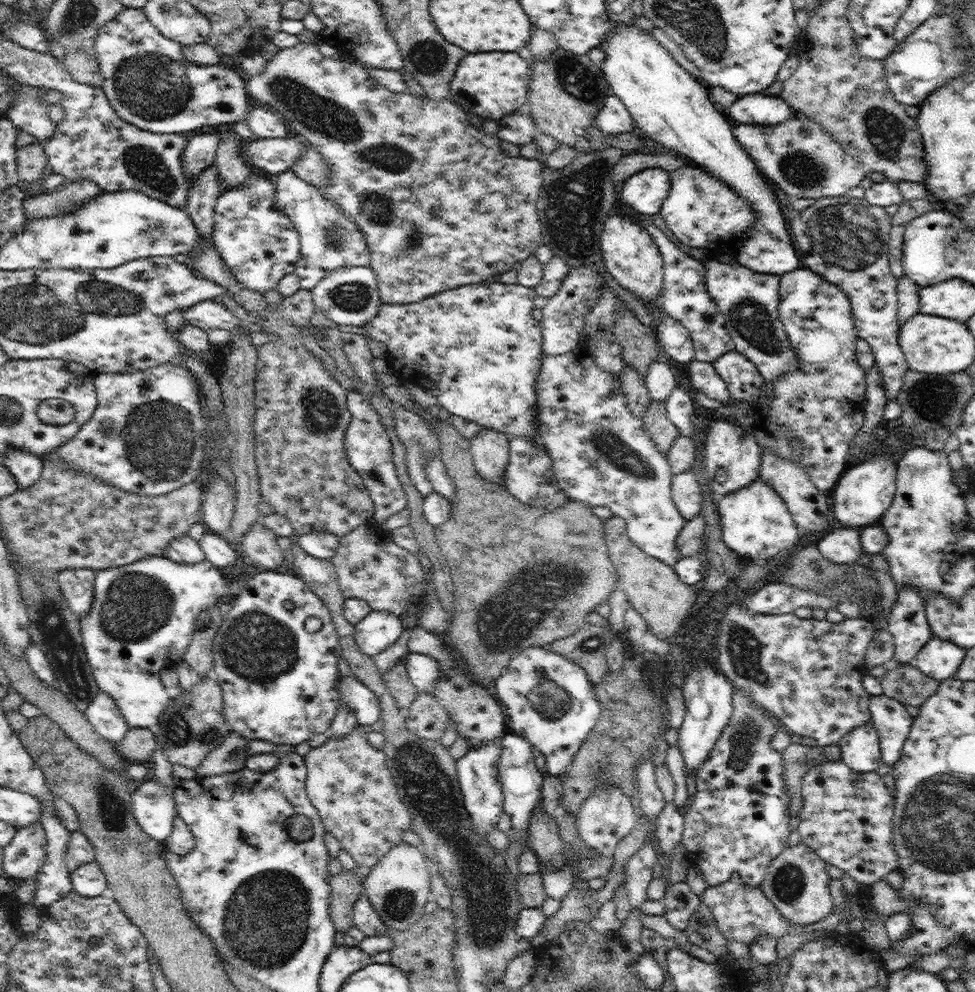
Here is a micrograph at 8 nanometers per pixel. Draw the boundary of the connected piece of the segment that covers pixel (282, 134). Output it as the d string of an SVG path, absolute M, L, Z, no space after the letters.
M250 105L248 118L244 121L250 130L260 138L286 138L292 133L289 124L283 118L278 118L265 106Z

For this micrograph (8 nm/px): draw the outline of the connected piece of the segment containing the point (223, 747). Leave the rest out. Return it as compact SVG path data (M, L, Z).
M231 730L224 741L201 761L201 766L194 770L196 777L221 776L244 768L248 748L249 741L245 736Z

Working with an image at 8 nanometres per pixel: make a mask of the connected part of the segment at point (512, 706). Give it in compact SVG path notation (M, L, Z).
M547 646L530 647L510 659L494 688L498 702L506 706L509 731L523 736L544 755L550 775L562 776L601 716L594 684L584 668Z

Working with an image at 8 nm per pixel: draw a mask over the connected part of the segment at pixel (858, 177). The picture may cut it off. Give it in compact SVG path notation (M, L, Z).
M794 111L786 121L773 125L732 122L734 136L752 156L758 170L780 187L788 196L815 198L842 196L864 180L864 170L852 155L822 125Z

